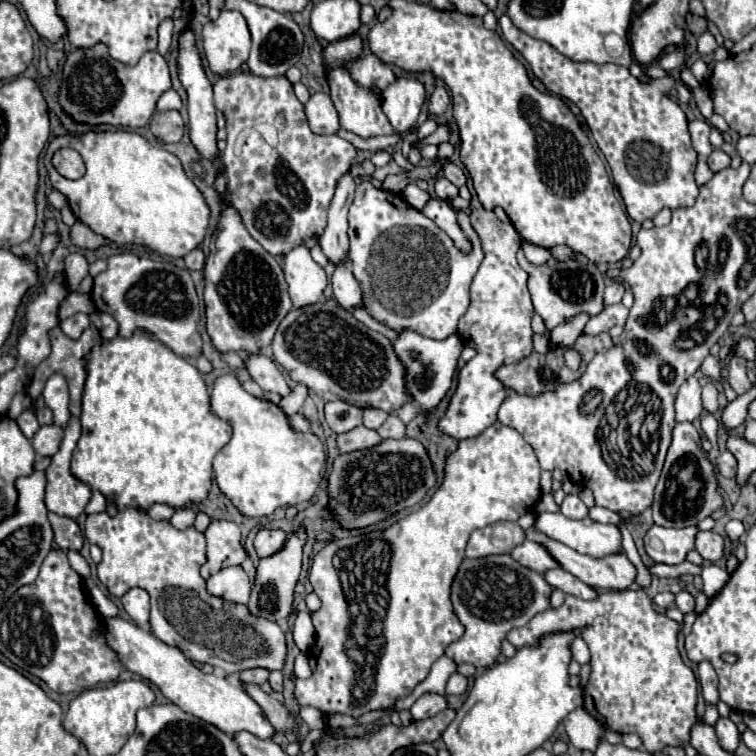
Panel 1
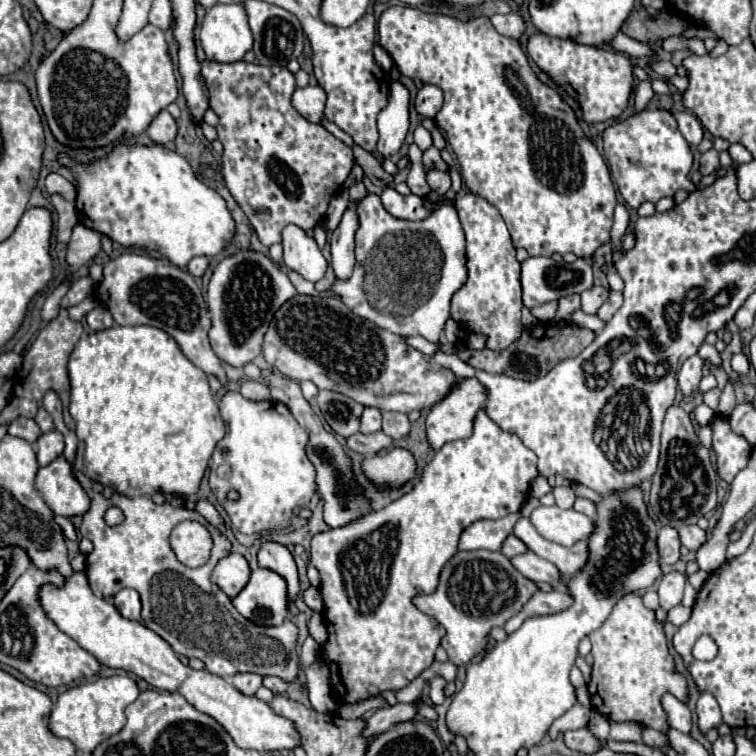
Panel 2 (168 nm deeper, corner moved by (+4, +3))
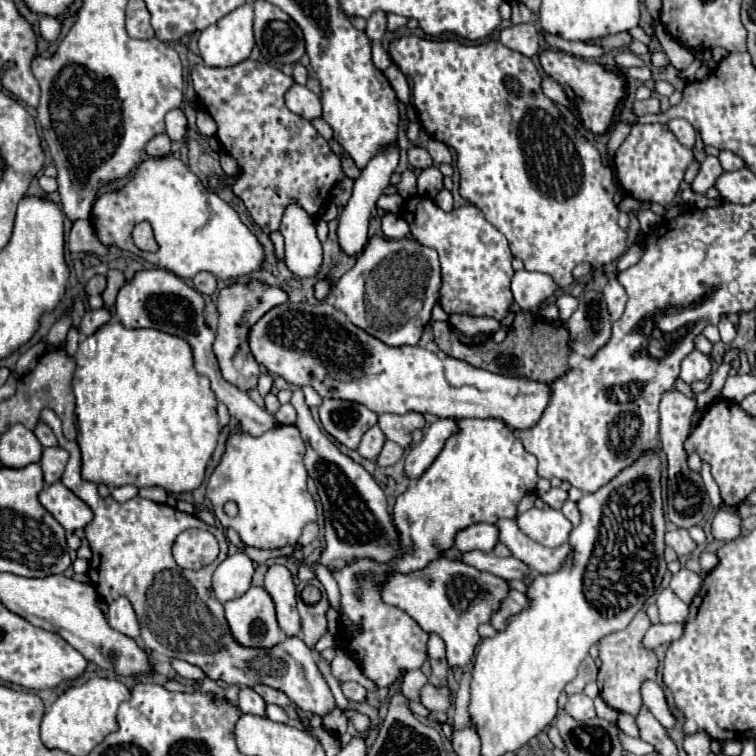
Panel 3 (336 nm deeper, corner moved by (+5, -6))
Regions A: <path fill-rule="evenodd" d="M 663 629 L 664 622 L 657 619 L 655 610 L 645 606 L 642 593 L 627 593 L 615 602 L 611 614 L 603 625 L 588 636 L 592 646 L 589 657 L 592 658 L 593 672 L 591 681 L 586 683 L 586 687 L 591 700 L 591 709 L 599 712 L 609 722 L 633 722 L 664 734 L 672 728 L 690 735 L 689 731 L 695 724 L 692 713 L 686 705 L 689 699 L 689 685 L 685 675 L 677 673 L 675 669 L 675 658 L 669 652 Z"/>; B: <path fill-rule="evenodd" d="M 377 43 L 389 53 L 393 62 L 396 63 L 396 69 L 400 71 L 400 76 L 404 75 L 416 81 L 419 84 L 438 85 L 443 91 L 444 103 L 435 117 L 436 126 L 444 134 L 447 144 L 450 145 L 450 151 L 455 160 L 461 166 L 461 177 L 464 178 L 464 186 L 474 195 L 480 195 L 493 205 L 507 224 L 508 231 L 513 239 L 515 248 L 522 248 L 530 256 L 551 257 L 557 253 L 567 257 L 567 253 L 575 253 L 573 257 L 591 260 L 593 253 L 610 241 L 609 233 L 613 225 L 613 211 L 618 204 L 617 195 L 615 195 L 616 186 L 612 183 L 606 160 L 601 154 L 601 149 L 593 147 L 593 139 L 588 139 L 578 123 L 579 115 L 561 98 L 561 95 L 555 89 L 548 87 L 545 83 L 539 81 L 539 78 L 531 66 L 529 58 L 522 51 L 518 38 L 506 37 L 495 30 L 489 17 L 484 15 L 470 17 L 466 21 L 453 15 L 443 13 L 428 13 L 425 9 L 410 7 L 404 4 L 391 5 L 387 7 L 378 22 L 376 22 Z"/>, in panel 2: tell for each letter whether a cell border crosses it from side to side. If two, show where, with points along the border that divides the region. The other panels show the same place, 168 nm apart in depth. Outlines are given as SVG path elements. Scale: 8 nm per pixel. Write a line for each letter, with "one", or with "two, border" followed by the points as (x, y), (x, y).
A: two, border (685, 704), (669, 693), (666, 693), (661, 698), (662, 708), (671, 727)
B: one

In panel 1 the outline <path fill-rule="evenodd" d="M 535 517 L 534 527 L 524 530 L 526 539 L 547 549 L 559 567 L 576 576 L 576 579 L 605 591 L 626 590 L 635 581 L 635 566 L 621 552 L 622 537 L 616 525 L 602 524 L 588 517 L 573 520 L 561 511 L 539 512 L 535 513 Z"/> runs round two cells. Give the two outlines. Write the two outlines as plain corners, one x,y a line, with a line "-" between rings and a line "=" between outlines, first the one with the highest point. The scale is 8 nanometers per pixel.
561,511
539,512
535,517
534,527
580,554
601,558
621,552
622,537
614,524
602,524
588,517
573,520
=
530,527
524,531
527,540
537,542
537,544
547,549
547,552
551,554
553,560
556,560
560,568
563,568
566,572
570,572
571,575
576,576
576,579
581,580
581,582
588,586
602,588
602,590
605,591
618,591
628,589
630,584
635,581
635,566
633,566
634,564
628,560
628,557
623,552
610,554
601,558
594,558
594,556
580,554
576,550
573,550
573,548
569,548
569,546
565,546
565,544
561,544
561,542
556,542
556,540
552,540
552,538
548,538
547,535
543,534
543,532
536,527

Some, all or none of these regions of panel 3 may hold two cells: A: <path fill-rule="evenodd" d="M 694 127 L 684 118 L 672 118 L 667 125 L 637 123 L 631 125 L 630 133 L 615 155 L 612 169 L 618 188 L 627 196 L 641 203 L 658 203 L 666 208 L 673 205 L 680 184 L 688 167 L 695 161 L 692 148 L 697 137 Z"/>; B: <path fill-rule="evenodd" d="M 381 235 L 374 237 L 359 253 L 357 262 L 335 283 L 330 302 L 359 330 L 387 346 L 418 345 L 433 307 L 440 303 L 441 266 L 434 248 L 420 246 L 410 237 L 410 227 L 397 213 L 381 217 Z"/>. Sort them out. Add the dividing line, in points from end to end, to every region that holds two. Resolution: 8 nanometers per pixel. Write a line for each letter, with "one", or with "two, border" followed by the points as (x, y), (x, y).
A: two, border (667, 125), (673, 135), (691, 149)
B: two, border (381, 234), (391, 239), (401, 239), (409, 236)

